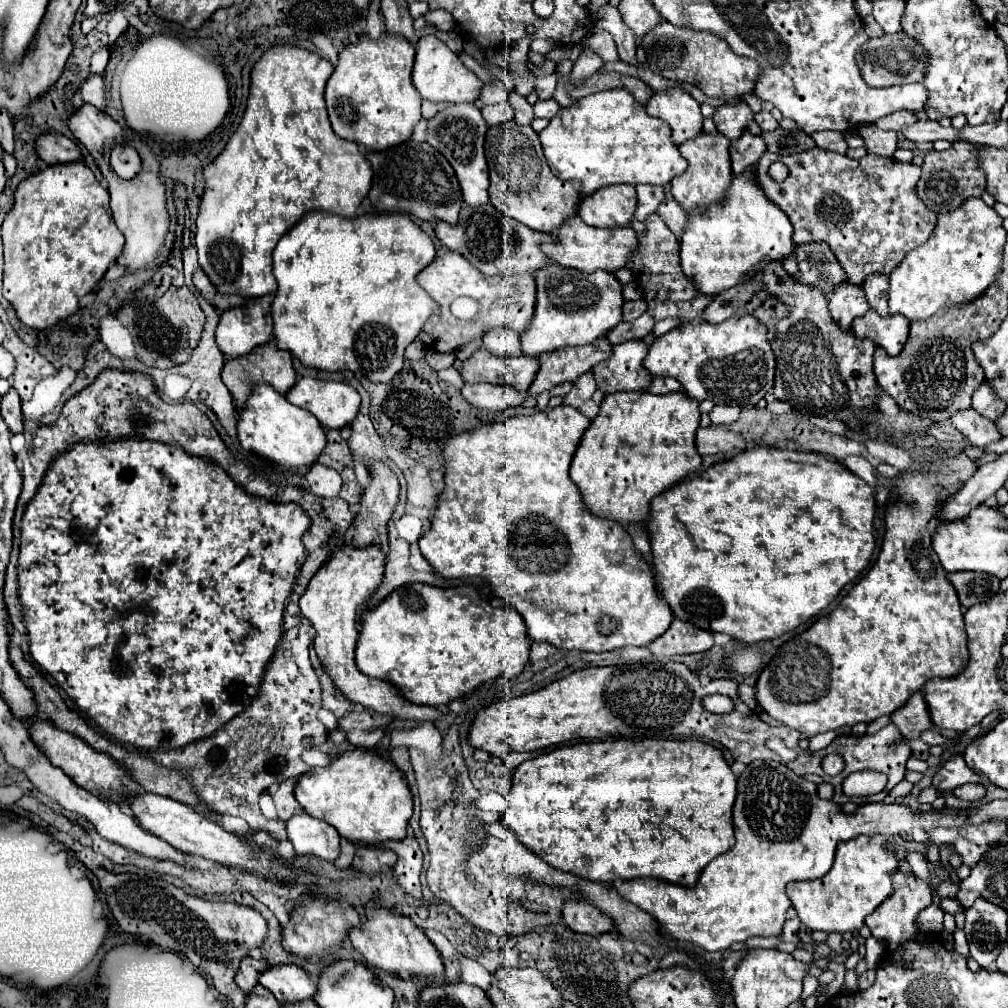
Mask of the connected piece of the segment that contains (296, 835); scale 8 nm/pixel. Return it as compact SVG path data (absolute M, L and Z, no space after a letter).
M297 814L287 820L287 836L299 856L335 860L339 856L339 834L333 826L309 814Z

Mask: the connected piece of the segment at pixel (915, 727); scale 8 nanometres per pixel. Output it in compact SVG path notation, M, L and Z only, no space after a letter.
M915 692L903 708L891 714L891 722L901 730L907 740L919 740L923 732L933 728L931 714L927 710L927 702L923 692Z

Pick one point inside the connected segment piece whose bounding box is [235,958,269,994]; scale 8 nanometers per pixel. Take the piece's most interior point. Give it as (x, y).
(248, 974)

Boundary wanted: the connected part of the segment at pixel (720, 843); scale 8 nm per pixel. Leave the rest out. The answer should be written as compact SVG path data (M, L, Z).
M638 738L635 740L597 740L591 742L578 742L571 746L555 748L553 752L541 754L537 758L531 758L517 766L513 774L513 788L507 794L509 808L503 816L503 824L513 830L517 840L533 854L537 854L541 860L545 860L551 868L571 872L579 878L587 878L593 882L605 882L613 884L615 880L635 880L643 876L667 880L674 884L686 887L695 886L699 880L703 868L723 852L729 852L733 848L733 802L735 802L735 786L737 778L731 772L729 764L725 762L721 750L713 748L711 744L705 744L701 740L676 740Z

